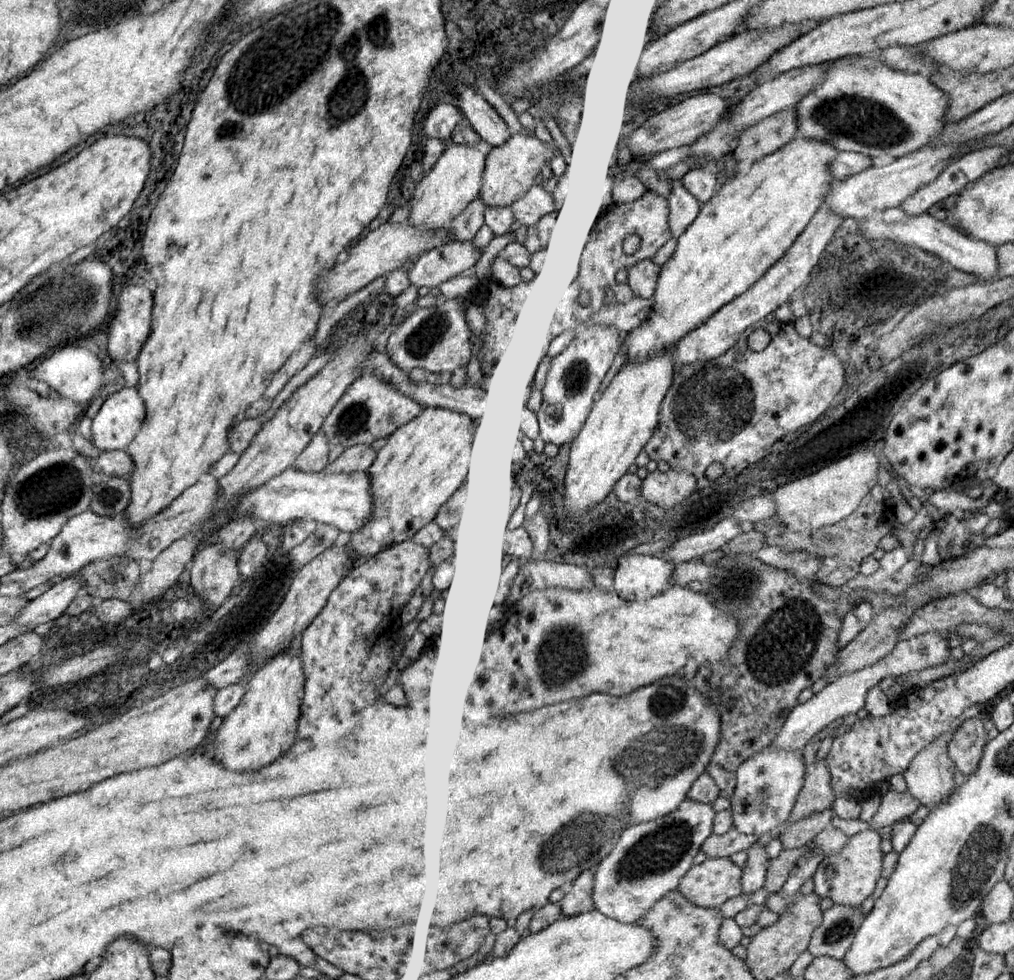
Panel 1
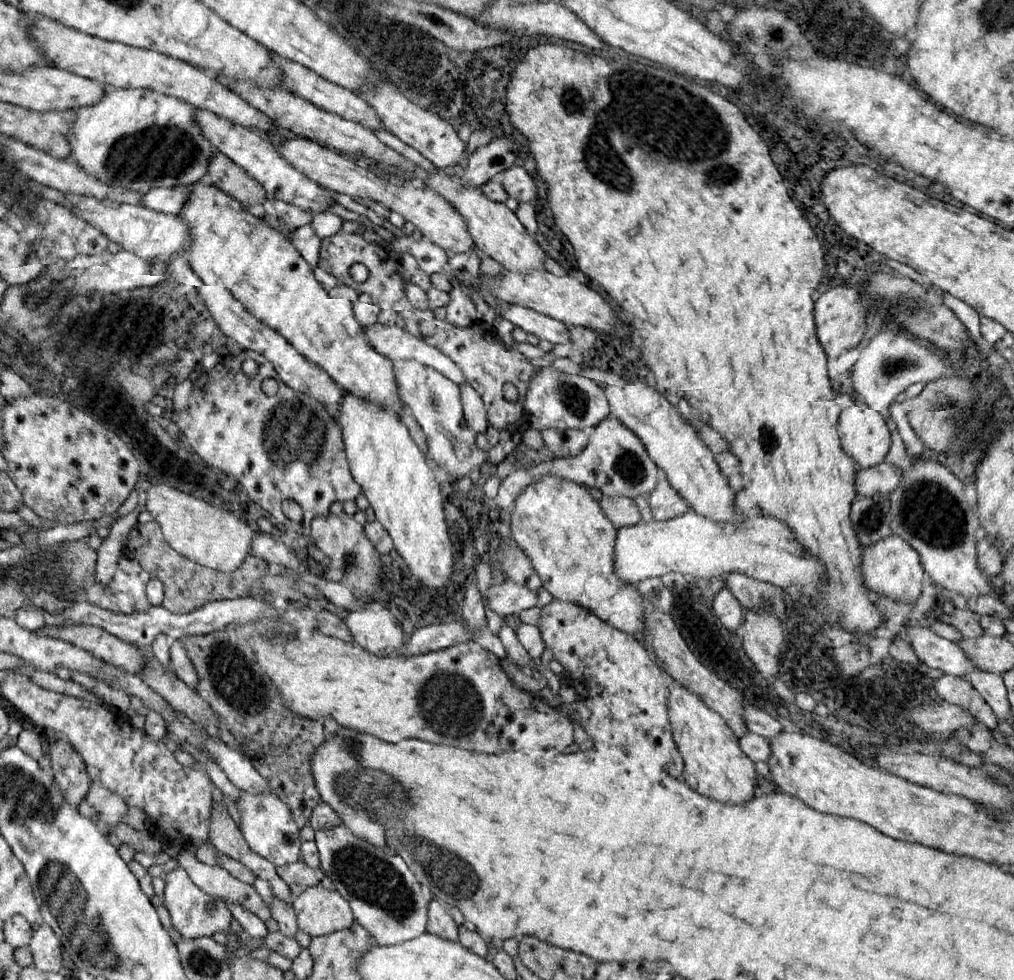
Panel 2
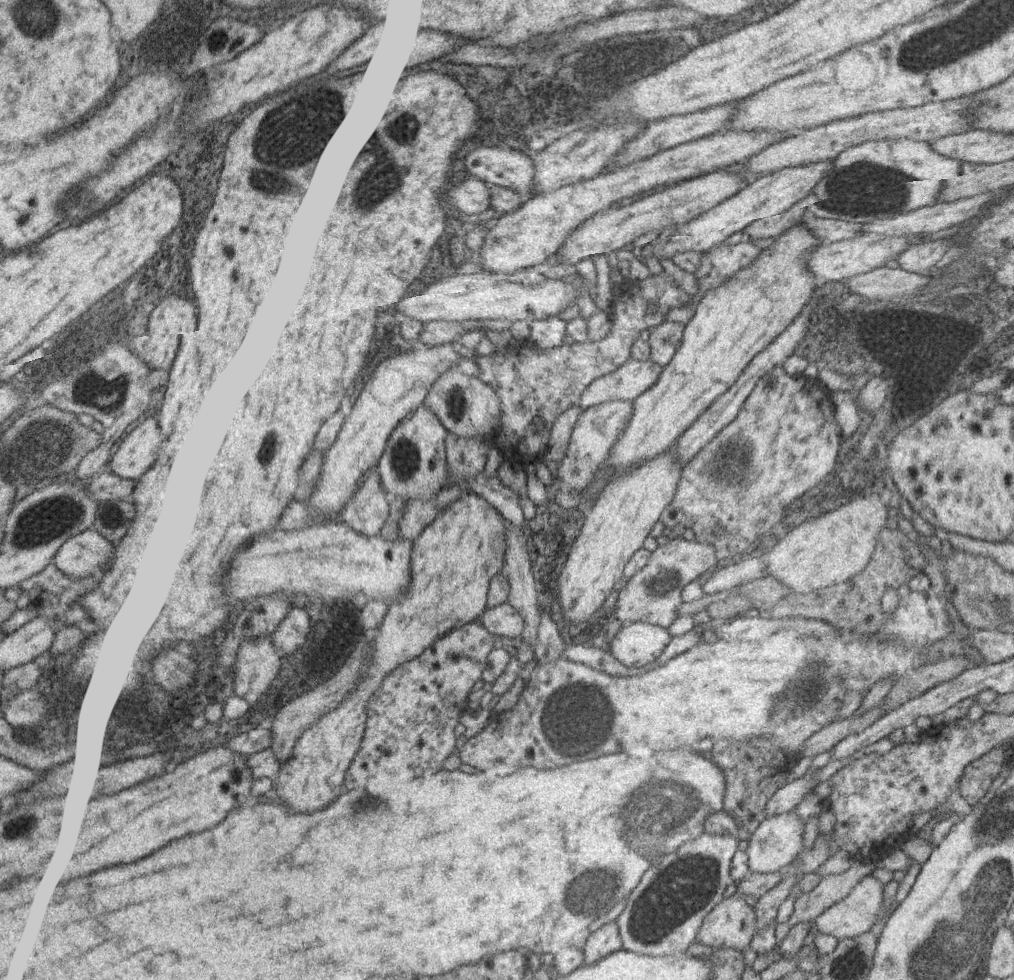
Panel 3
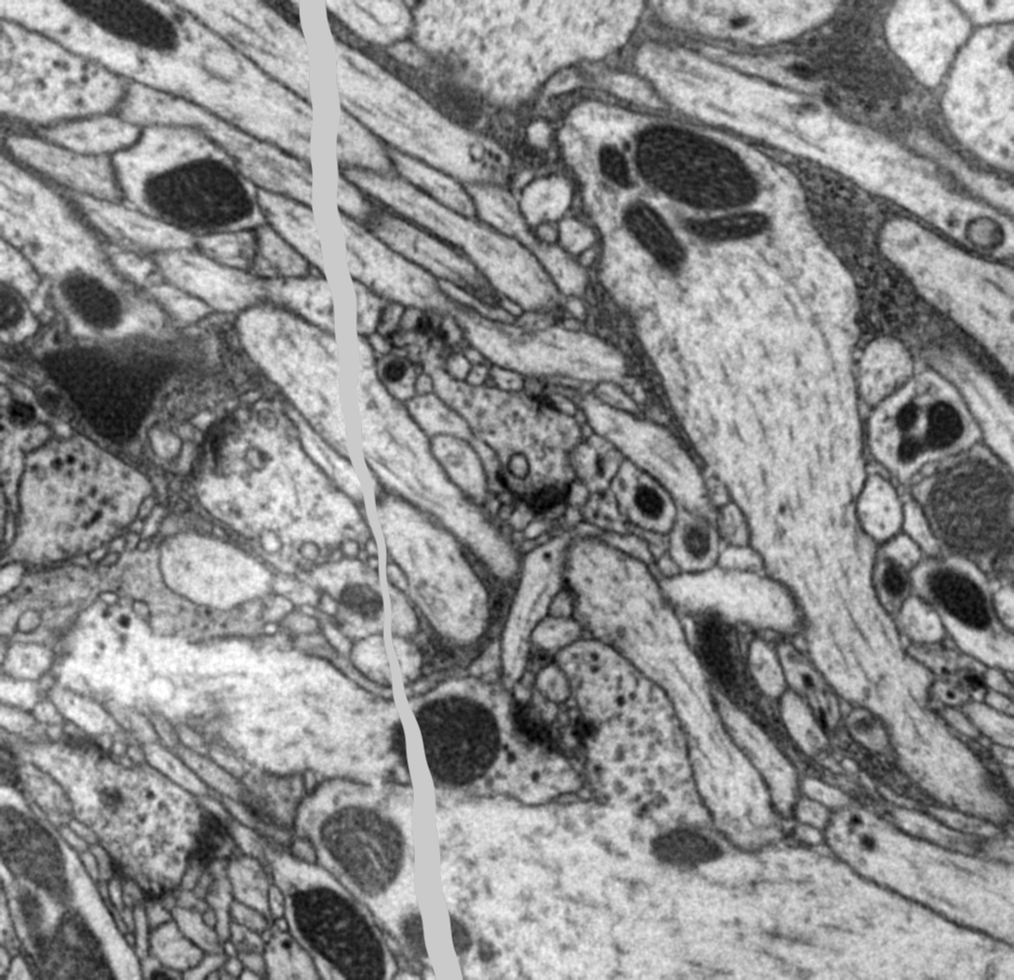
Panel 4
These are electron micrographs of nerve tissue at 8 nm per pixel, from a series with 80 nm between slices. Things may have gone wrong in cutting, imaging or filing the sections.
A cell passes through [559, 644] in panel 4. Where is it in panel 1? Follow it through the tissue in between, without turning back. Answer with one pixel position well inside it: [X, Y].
[518, 544]

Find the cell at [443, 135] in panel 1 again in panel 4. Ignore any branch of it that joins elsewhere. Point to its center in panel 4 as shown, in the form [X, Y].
[573, 236]

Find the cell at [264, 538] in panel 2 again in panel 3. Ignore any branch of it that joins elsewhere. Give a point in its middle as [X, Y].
[726, 578]

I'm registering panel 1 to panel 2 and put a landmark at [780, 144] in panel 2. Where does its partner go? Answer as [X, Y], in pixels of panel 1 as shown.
[182, 106]

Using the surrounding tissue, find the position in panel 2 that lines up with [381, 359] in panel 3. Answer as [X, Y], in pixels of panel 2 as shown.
[623, 369]

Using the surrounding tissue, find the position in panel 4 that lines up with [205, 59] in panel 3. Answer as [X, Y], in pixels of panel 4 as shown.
[829, 93]

